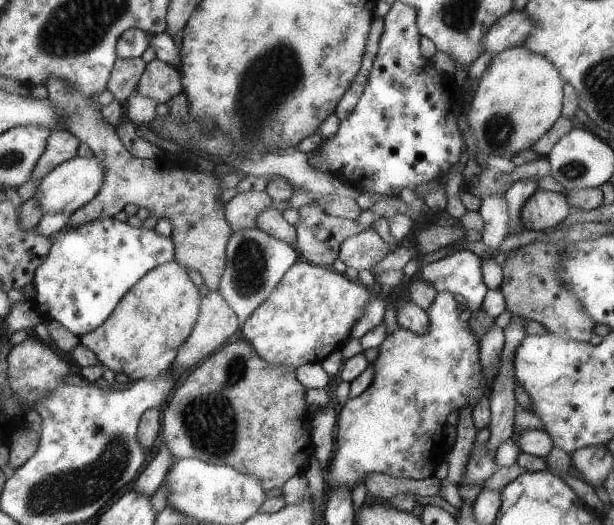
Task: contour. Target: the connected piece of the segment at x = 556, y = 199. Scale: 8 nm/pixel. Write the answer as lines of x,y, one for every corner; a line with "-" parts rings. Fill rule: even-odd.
536,188
534,193
521,205
521,225
529,230
550,229
570,214
570,205
560,192

